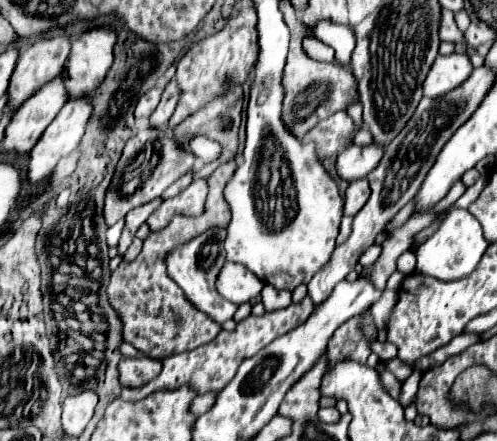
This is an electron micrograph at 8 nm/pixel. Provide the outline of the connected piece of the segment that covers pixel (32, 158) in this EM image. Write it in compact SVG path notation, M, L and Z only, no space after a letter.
M77 98L77 100L69 100L61 112L57 114L57 118L49 124L49 128L43 132L43 136L39 138L39 142L33 146L31 154L29 154L29 182L41 182L43 178L47 178L53 168L57 166L57 162L67 156L67 152L71 152L83 138L85 134L85 126L87 126L87 120L91 118L91 112L93 112L93 106L91 106L91 100L89 98Z

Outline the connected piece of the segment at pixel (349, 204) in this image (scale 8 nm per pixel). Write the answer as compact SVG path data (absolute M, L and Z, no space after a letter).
M355 180L349 184L349 188L345 190L345 214L347 216L355 216L367 202L369 198L369 184L367 180Z

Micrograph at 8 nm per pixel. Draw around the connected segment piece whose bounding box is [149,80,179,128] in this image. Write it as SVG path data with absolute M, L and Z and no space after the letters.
M171 80L171 82L167 84L165 92L163 92L163 98L161 98L157 110L151 114L149 124L151 124L153 128L161 128L161 126L165 126L165 124L169 122L169 118L171 118L175 106L177 106L177 100L179 100L179 90L177 90L175 80Z

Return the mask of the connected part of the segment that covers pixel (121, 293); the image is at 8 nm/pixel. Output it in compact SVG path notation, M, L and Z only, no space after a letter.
M235 160L225 162L207 178L209 196L205 202L203 216L197 218L175 216L165 230L153 232L143 242L143 252L133 262L123 260L119 268L111 274L107 298L113 310L117 312L119 320L123 322L121 328L123 342L133 344L147 358L163 360L171 354L193 350L197 346L211 342L221 332L221 326L215 320L211 320L207 314L199 312L185 300L181 288L165 272L165 256L169 256L169 252L175 246L189 242L193 236L207 232L209 228L225 228L229 224L229 208L223 200L223 188L227 180L233 176L235 168L237 168Z

